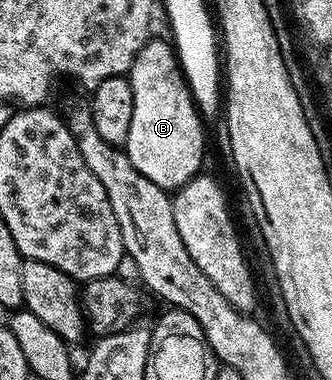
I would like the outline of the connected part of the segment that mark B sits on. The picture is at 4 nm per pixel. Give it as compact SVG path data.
M151 38L146 42L128 70L135 111L131 113L131 134L127 134L124 151L144 178L166 190L176 190L202 171L207 128L181 71L174 45L165 40Z

